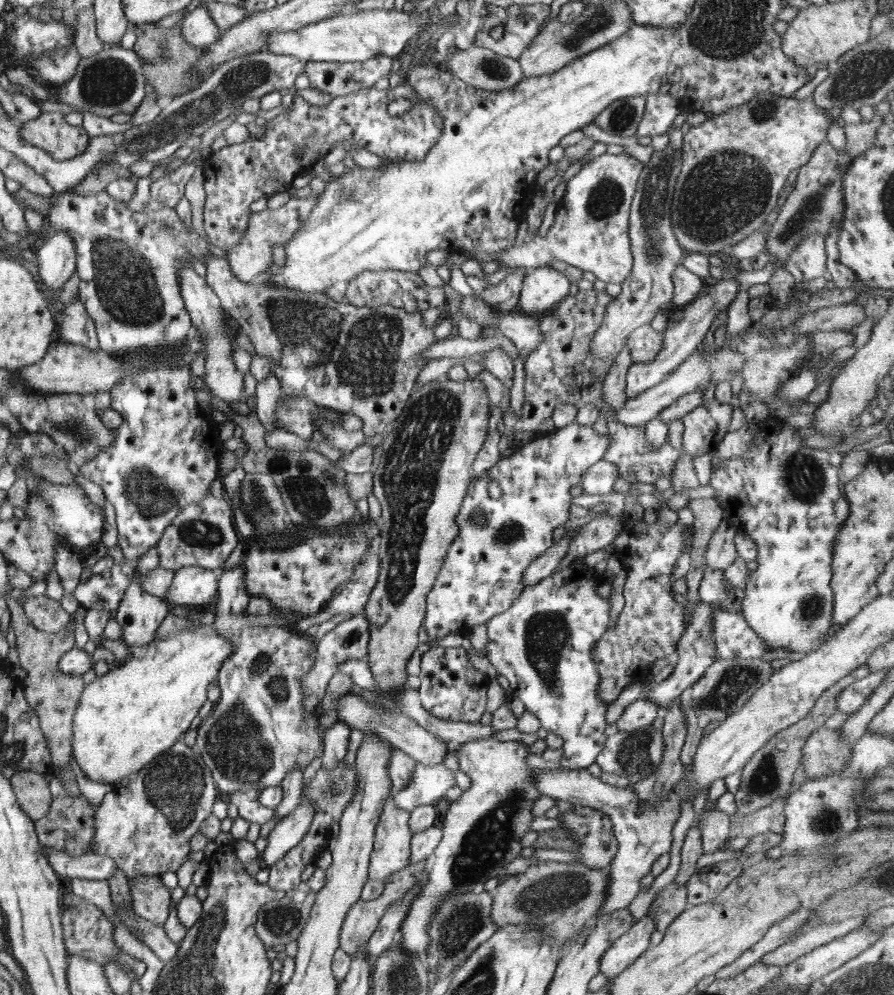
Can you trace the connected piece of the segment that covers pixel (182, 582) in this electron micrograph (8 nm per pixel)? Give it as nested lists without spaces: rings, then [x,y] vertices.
[[[188,566],[174,572],[172,585],[168,589],[165,600],[170,605],[210,605],[214,602],[216,591],[219,590],[216,584],[218,572]]]

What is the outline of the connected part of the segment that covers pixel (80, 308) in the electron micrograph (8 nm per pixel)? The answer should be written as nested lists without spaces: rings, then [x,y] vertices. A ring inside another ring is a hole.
[[[79,293],[76,294],[76,299],[72,303],[65,304],[53,298],[49,300],[49,303],[53,308],[54,316],[59,317],[60,336],[58,340],[85,346],[90,350],[99,349],[94,321],[79,299]]]

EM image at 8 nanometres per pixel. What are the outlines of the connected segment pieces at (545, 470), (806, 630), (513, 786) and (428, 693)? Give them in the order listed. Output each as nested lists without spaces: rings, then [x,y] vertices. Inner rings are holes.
[[[571,423],[569,426],[556,428],[550,436],[531,440],[520,447],[520,452],[514,452],[510,458],[500,460],[480,478],[472,478],[462,507],[456,514],[458,534],[447,548],[438,577],[427,594],[423,626],[429,643],[442,640],[449,634],[468,633],[473,626],[486,624],[491,618],[506,612],[506,609],[512,606],[514,600],[524,590],[522,575],[526,568],[551,547],[554,542],[552,537],[554,528],[564,525],[572,518],[570,503],[573,497],[570,495],[570,489],[580,484],[582,474],[586,473],[590,466],[598,463],[608,453],[608,448],[610,448],[608,435],[601,436],[595,433],[592,427]],[[488,479],[498,483],[497,491],[488,490],[490,483]],[[478,508],[484,511],[486,525],[479,525],[473,517]]]
[[[774,416],[762,419],[758,422],[758,432],[750,452],[720,464],[712,473],[709,484],[716,490],[713,498],[724,509],[723,521],[731,521],[734,528],[742,533],[747,532],[757,544],[758,568],[749,574],[740,612],[771,651],[786,648],[808,655],[824,644],[824,634],[828,634],[834,625],[831,622],[833,572],[830,562],[833,559],[834,539],[848,517],[848,500],[838,484],[844,456],[802,446],[801,437],[796,431]]]
[[[490,738],[467,740],[464,744],[456,745],[456,756],[460,769],[471,778],[471,786],[465,790],[457,801],[451,801],[448,811],[442,821],[442,838],[436,845],[432,856],[428,859],[427,882],[422,890],[410,903],[410,909],[406,910],[402,927],[398,928],[396,940],[402,954],[412,956],[418,960],[422,956],[426,960],[428,956],[428,927],[434,920],[438,906],[450,895],[479,889],[484,880],[489,878],[503,879],[506,877],[505,868],[518,857],[523,849],[520,840],[526,834],[531,833],[532,807],[535,800],[541,797],[541,792],[535,787],[535,774],[526,763],[528,748],[518,741],[500,741]]]
[[[432,647],[421,656],[419,678],[421,679],[419,697],[422,707],[429,714],[444,721],[480,723],[486,711],[486,704],[488,704],[486,691],[489,680],[472,665],[466,649],[463,647]]]

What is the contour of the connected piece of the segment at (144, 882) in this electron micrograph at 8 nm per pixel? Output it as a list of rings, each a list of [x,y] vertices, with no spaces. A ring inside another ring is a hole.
[[[139,874],[130,889],[134,913],[156,925],[163,926],[172,905],[171,890],[162,883],[162,875]]]

